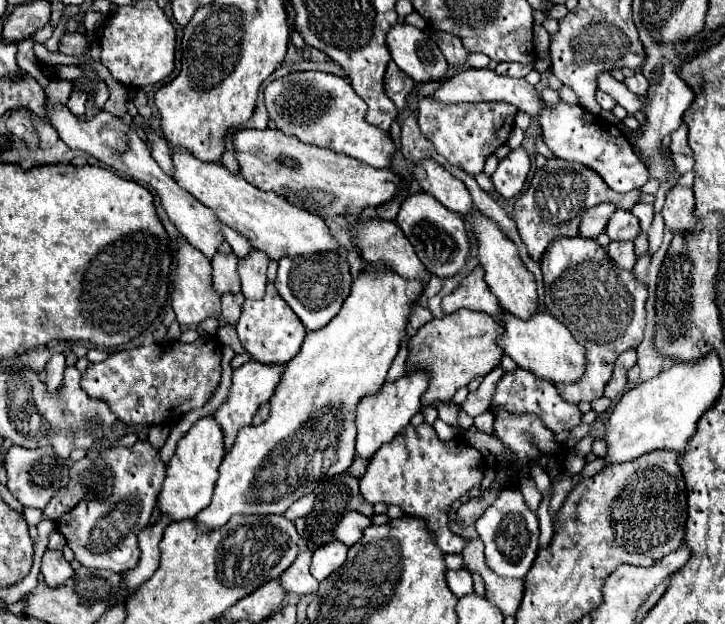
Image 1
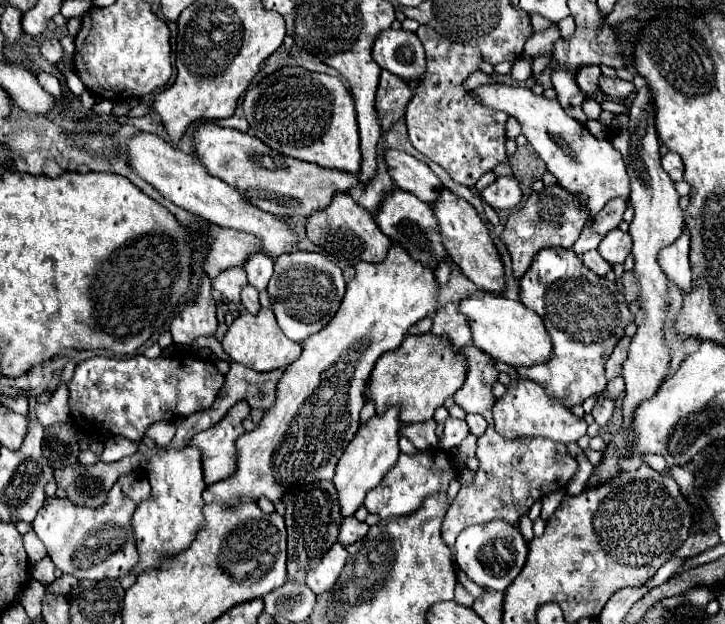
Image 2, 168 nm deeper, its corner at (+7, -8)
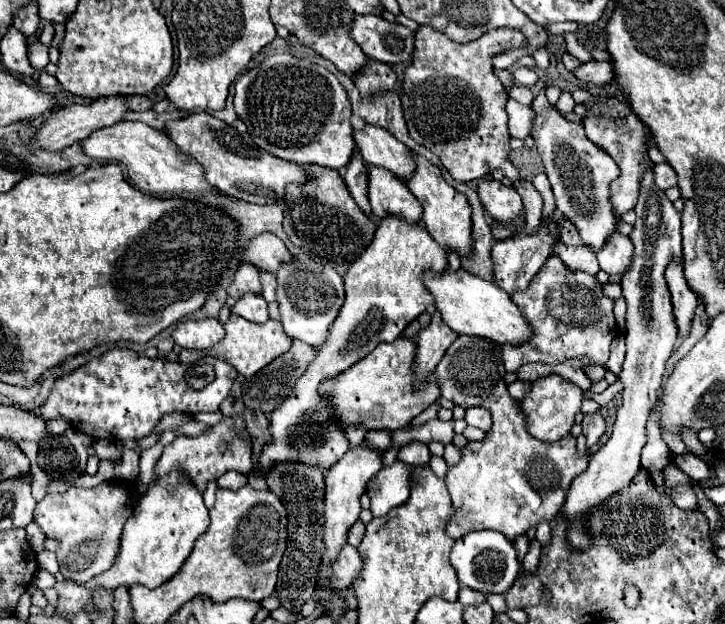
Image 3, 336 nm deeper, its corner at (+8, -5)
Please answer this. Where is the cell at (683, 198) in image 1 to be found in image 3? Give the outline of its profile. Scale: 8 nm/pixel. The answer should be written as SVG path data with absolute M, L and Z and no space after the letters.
M682 259L672 261L666 269L666 281L672 293L672 305L674 305L674 317L678 325L678 341L684 341L688 337L688 329L694 317L694 309L698 305L698 297L692 293L684 279L684 269L682 269Z

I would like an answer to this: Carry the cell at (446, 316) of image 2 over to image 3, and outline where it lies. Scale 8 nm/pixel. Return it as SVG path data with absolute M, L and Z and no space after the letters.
M440 313L432 315L432 321L426 329L422 329L416 335L416 363L414 363L414 371L416 371L416 381L414 385L420 387L430 373L436 369L438 361L442 359L442 355L446 353L448 345L452 345L452 341L456 341L456 331L448 329L448 325L444 325L444 319L440 317Z

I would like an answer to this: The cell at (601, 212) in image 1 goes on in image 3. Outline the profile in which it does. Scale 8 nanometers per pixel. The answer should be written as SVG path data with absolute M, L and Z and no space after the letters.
M606 99L602 105L596 103L586 103L588 107L588 117L584 117L584 129L590 141L594 141L596 145L600 145L620 167L620 177L616 181L612 181L610 185L610 201L612 201L612 209L616 209L616 217L624 215L626 211L634 209L636 199L638 199L638 189L640 189L640 179L644 175L644 171L648 169L646 163L646 125L640 123L640 119L632 113L632 109L628 107L628 103L620 101L620 99Z

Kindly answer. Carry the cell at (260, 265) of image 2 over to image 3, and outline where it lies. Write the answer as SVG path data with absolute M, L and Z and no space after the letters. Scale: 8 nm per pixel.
M260 271L260 283L262 283L262 295L270 303L276 299L276 275L268 271Z

